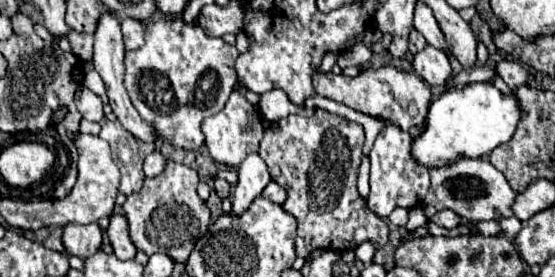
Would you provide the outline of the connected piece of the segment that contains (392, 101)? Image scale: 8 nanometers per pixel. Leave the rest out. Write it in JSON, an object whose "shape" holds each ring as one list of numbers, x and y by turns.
{"shape":[[381,66,381,68,371,68,363,70,359,76,349,78,349,76,335,76,333,72,329,74,317,74,313,76,313,88,317,94,337,100,357,112,363,112,373,118,381,118,387,124,395,124,397,128,405,130,411,134,411,138,417,138,425,130,427,122,427,110,431,106,431,90,429,86,411,72,399,70,395,66]]}

